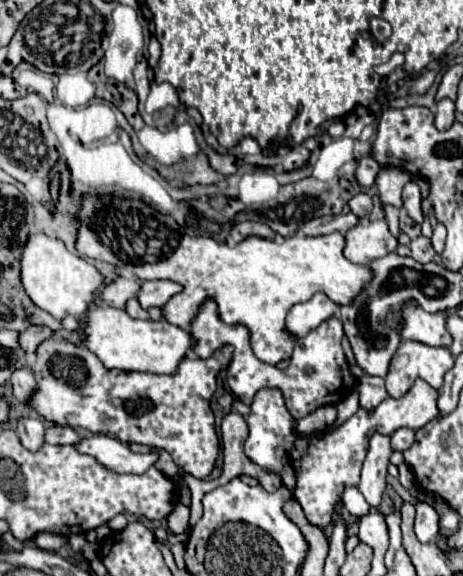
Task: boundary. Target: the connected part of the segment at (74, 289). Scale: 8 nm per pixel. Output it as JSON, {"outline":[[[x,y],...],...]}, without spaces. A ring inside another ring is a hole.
{"outline":[[[36,233],[30,237],[28,245],[22,253],[22,283],[28,297],[40,309],[48,311],[54,319],[62,321],[68,313],[80,319],[86,315],[98,289],[102,287],[102,273],[82,257],[72,255],[60,239],[52,239],[44,233]]]}

